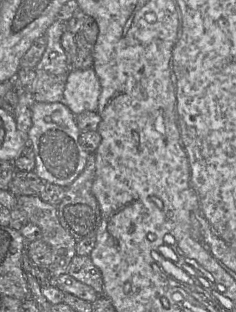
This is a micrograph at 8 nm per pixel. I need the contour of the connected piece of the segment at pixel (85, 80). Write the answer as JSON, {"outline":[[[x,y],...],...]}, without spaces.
{"outline":[[[94,68],[71,69],[65,85],[63,102],[74,115],[98,111],[101,84]]]}

